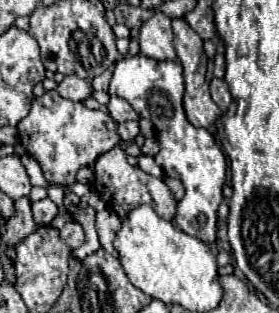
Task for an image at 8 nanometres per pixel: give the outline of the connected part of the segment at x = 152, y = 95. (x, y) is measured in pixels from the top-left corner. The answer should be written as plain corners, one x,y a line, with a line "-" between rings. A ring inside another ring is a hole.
144,55
122,57
116,61
108,93
126,99
140,117
148,117
152,121
160,145
154,159
168,177
176,177
184,185
185,195
178,203
174,225
204,243
214,243
218,233
218,205
222,201
222,185
226,181
226,157
206,129
194,127
186,119
182,107
182,65
178,61
156,61

